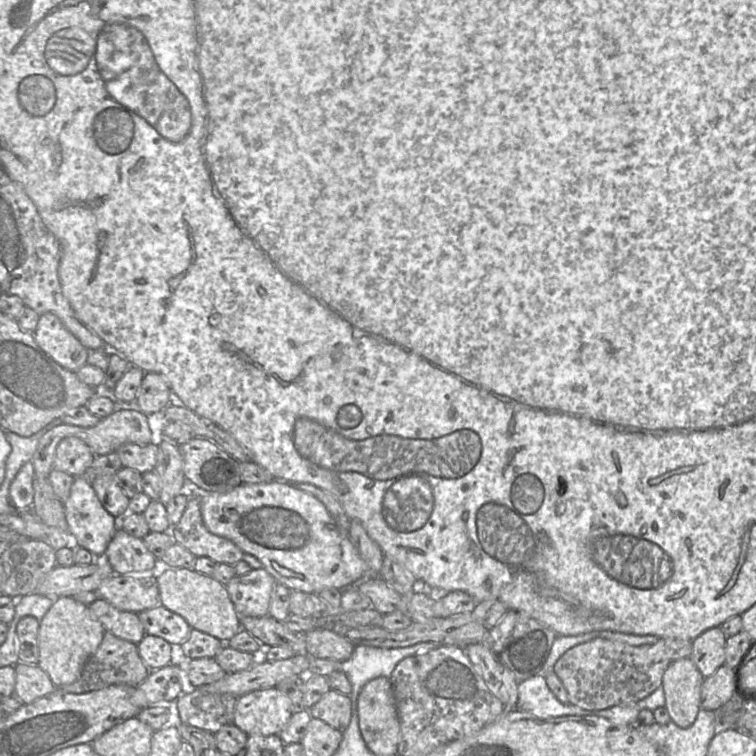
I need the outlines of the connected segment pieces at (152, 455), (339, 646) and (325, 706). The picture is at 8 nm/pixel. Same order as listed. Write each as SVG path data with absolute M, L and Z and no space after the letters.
M157 440L149 444L125 443L116 451L123 467L137 470L141 475L155 469L158 461Z
M314 629L304 634L307 654L311 658L331 659L338 662L348 660L355 645L343 634L327 629Z
M330 689L309 711L312 717L324 721L340 732L344 732L351 720L351 699L348 695Z

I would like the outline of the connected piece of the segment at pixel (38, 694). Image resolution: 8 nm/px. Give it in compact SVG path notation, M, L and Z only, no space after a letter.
M18 662L15 668L14 695L23 703L29 704L52 693L56 687L38 664Z

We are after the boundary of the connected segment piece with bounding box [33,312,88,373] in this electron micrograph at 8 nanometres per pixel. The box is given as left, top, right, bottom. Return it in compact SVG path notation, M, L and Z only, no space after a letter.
M55 314L40 315L33 335L38 346L63 368L76 373L87 363L88 349Z

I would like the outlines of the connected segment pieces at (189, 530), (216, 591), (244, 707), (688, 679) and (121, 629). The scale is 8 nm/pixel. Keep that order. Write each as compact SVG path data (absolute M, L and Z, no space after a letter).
M190 496L180 521L171 527L170 534L175 543L196 557L208 557L218 564L235 565L244 555L235 543L212 534L206 528L200 510L200 498L197 496Z
M161 568L156 573L161 605L182 616L192 629L207 633L220 641L229 641L241 624L226 587L194 569Z
M276 687L255 690L238 697L233 724L248 736L279 735L295 708Z
M690 657L677 659L669 664L663 675L662 688L665 707L671 720L680 728L690 727L696 720L701 702L704 677Z
M102 598L88 607L104 629L120 639L138 644L146 634L137 613L118 610Z

